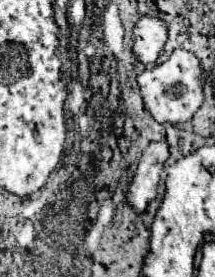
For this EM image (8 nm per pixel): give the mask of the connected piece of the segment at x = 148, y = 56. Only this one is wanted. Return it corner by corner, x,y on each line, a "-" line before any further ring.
141,17
133,27
133,55
145,65
153,65
163,51
165,39
167,31
161,19

